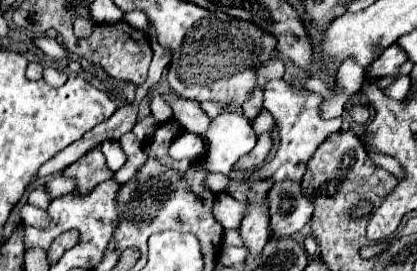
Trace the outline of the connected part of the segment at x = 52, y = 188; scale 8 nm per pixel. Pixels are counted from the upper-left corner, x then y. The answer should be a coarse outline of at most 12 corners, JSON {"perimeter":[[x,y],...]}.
{"perimeter":[[56,175],[44,185],[50,199],[74,191],[74,181]]}

